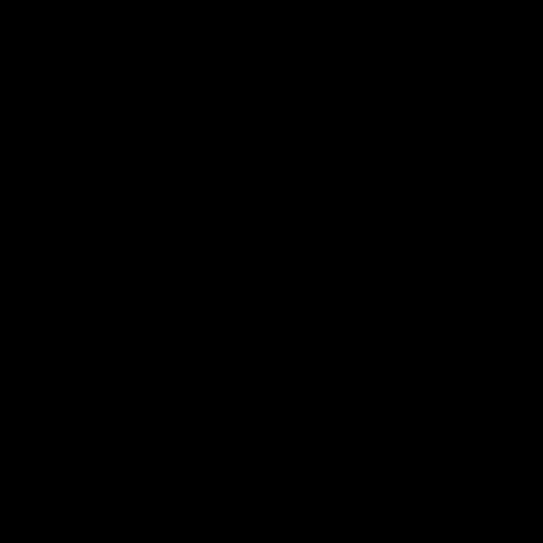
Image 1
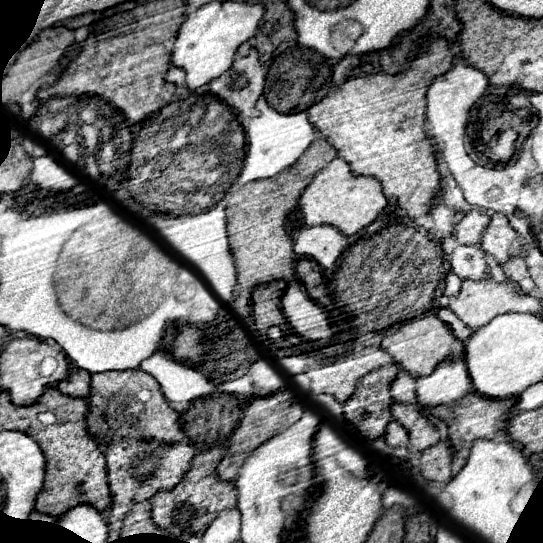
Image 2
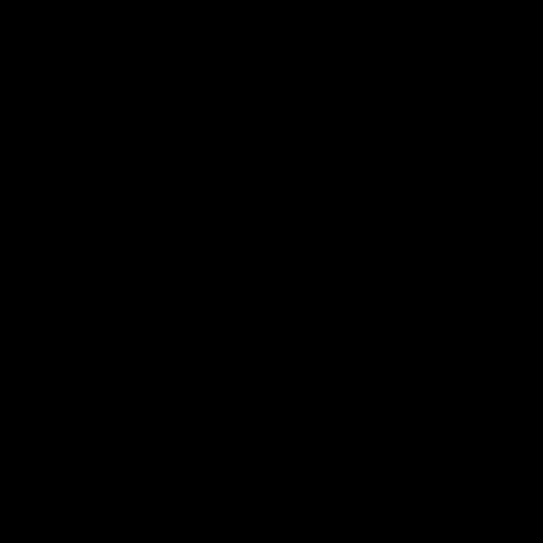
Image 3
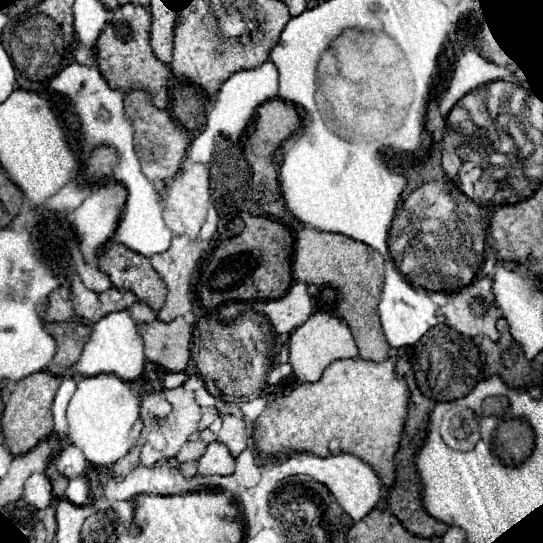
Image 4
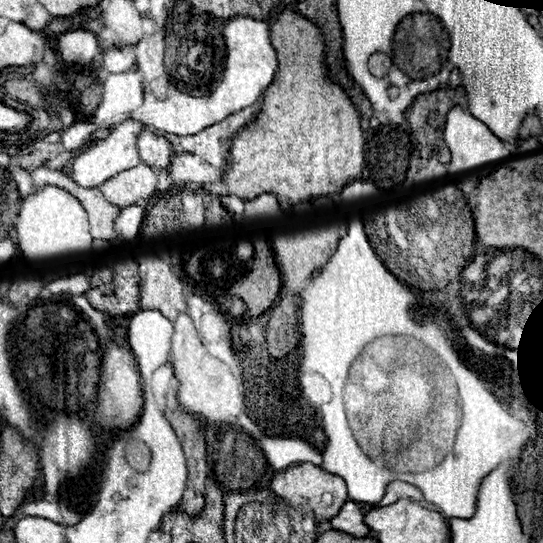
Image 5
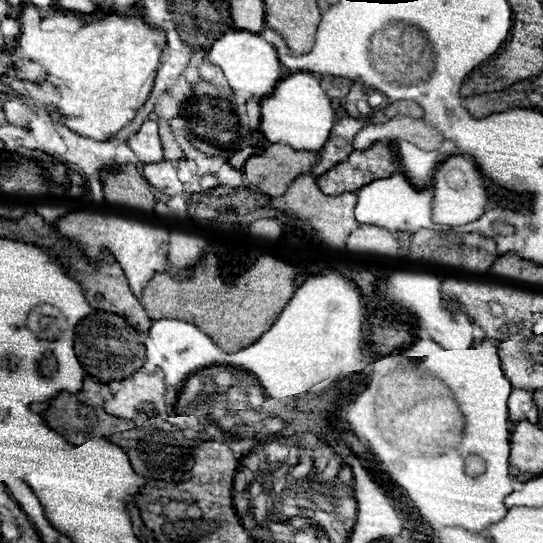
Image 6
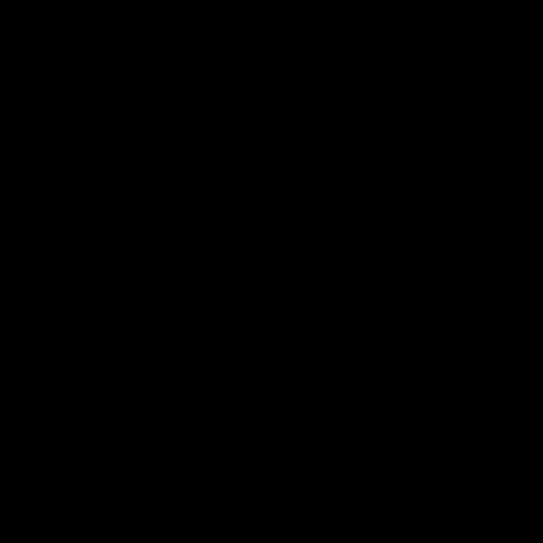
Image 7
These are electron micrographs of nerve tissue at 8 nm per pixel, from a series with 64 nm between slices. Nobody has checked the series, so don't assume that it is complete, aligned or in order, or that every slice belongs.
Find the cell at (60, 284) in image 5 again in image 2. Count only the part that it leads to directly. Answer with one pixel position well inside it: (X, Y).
(395, 435)

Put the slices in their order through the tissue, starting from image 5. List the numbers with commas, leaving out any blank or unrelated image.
5, 2, 4, 6

